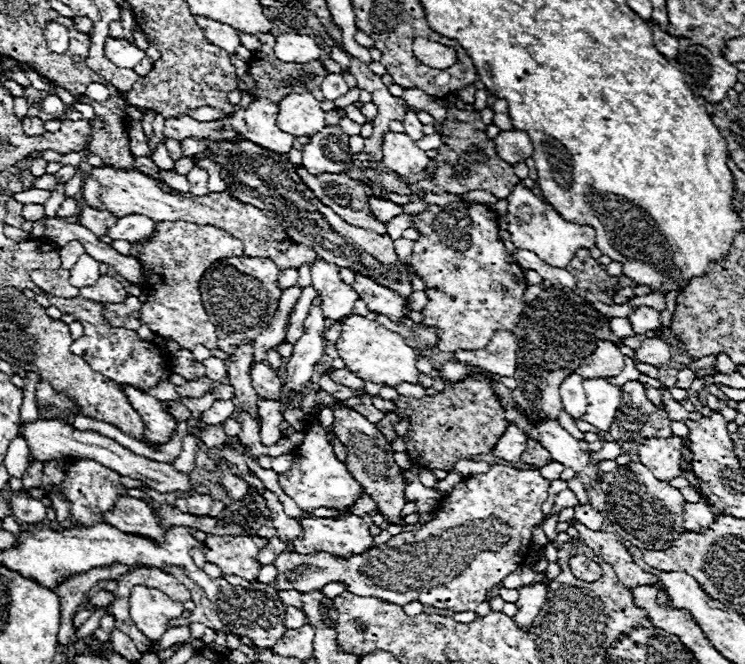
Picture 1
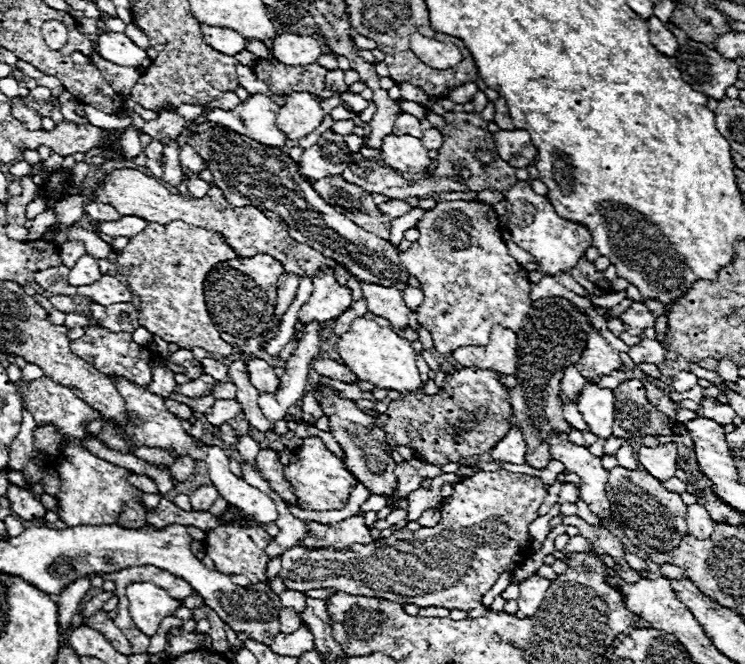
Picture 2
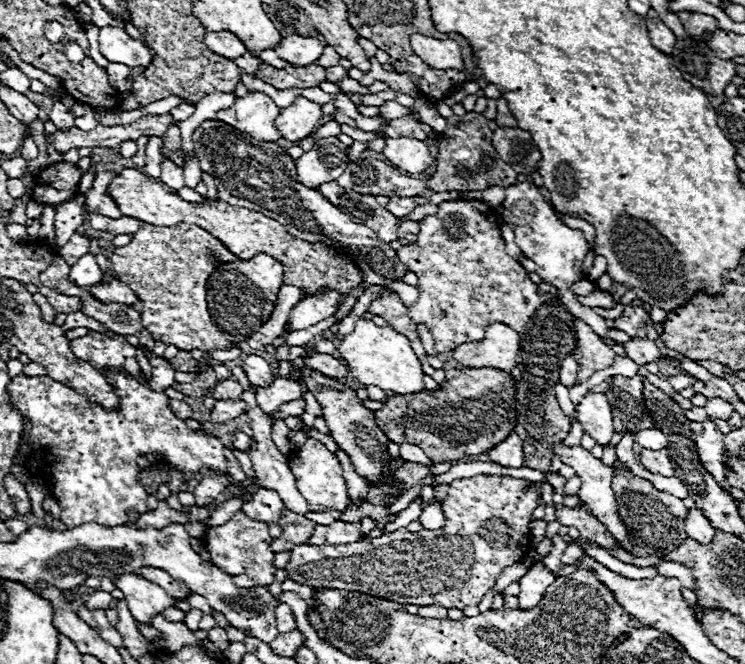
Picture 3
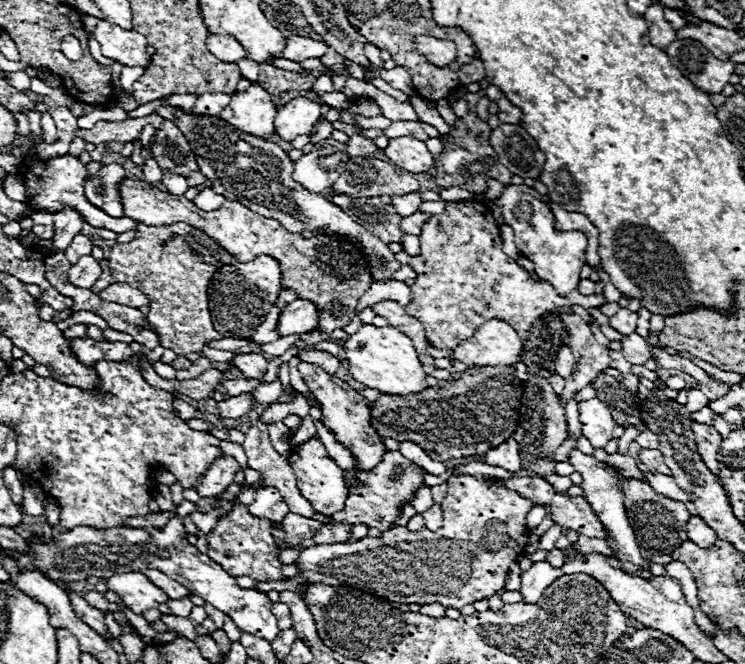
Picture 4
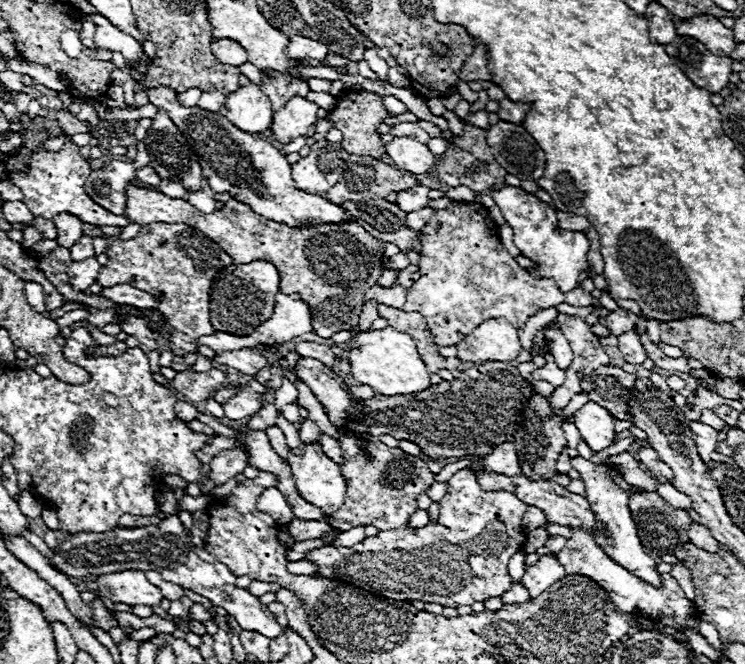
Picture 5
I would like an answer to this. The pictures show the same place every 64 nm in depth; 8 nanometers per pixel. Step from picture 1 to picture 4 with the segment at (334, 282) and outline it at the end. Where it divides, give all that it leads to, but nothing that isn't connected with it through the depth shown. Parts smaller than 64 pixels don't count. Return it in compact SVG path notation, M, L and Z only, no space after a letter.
M294 300L286 304L286 308L280 314L278 320L278 332L280 336L290 336L290 334L304 334L312 332L318 324L318 308L310 300Z

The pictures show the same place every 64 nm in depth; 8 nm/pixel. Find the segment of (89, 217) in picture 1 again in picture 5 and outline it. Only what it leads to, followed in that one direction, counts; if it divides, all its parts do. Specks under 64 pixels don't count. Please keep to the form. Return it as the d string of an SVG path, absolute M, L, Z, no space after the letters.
M106 162L100 170L92 170L86 178L86 194L112 214L126 212L126 186L134 180L132 162Z

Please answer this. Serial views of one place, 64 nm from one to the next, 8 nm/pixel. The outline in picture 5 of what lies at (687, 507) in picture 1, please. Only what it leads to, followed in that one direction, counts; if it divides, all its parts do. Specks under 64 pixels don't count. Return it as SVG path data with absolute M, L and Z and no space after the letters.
M692 524L688 530L688 536L690 536L692 544L696 544L698 548L706 548L708 552L718 552L718 548L720 548L720 542L714 540L710 530L702 524Z

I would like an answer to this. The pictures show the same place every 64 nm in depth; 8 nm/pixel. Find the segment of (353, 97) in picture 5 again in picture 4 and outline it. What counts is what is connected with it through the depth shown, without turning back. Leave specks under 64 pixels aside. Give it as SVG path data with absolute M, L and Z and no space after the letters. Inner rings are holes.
M354 96L354 98L350 98L348 108L340 112L340 122L346 122L346 124L352 124L358 128L356 116L364 116L364 118L382 116L382 108L376 104L376 100L372 100L368 96ZM354 134L354 136L348 136L346 152L348 152L348 156L366 156L366 154L378 152L378 146L374 144L372 138L364 138L362 134Z

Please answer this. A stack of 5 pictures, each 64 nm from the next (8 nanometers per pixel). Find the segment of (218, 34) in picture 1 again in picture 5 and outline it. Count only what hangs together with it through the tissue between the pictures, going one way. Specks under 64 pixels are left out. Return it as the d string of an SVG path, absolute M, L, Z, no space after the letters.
M214 38L212 40L212 52L214 56L218 56L218 60L222 60L222 64L230 64L230 66L242 66L244 62L248 62L248 54L246 50L228 38Z

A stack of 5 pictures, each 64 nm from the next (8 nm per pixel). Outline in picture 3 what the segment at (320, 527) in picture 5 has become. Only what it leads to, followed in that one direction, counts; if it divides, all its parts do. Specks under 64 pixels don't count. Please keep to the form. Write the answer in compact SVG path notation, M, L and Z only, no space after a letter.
M284 510L284 516L282 516L282 520L278 524L282 526L282 536L272 542L274 552L292 550L294 546L304 544L308 540L310 532L314 530L312 520L308 520L308 518L300 516L300 514L294 514L290 510Z

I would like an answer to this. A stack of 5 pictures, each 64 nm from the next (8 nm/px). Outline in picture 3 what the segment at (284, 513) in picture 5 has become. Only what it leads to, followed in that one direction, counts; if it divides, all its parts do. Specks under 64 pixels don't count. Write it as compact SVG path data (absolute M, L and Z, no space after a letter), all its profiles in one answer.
M260 488L250 498L250 502L246 502L242 506L242 510L244 510L246 516L250 516L254 520L262 520L262 522L270 524L270 522L278 522L280 520L282 510L284 510L284 502L280 500L280 496L274 490Z

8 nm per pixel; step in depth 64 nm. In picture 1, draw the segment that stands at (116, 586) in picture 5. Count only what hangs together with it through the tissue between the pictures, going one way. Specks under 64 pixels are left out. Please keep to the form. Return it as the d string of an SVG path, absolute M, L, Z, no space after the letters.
M138 586L130 592L130 616L136 628L150 640L160 640L166 632L166 622L182 616L182 610L184 606L180 602L156 588Z

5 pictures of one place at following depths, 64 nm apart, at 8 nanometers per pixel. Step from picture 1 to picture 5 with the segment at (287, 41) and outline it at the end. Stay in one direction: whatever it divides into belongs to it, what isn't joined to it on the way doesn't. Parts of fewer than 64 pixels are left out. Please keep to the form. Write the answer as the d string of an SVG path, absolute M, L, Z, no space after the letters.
M292 36L290 44L286 48L286 56L298 58L298 60L304 60L304 58L324 60L326 54L328 54L328 48L322 42L306 38L306 36Z

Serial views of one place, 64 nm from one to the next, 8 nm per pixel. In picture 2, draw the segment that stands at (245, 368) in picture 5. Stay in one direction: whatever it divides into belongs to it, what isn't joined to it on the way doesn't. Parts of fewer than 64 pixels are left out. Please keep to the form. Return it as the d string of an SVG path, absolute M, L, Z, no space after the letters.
M250 356L246 360L246 368L248 368L248 376L254 384L254 388L258 388L258 392L276 392L278 388L278 376L274 374L274 368L264 362L262 358L254 358Z

